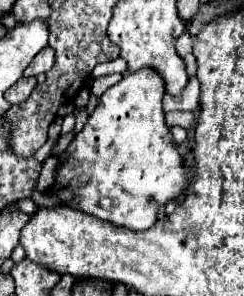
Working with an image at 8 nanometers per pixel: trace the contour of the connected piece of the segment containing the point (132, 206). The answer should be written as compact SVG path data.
M152 69L126 73L120 83L104 91L82 131L72 139L66 151L56 155L58 167L52 189L60 203L132 231L146 231L158 221L158 209L180 197L188 187L188 169L184 167L172 131L164 121L162 97L164 81Z

